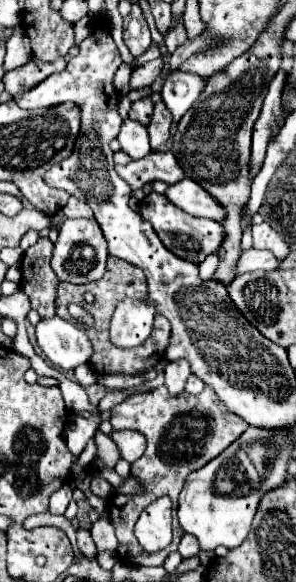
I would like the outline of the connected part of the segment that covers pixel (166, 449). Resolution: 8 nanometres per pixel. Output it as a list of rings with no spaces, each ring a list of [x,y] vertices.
[[[158,386],[158,388],[154,388],[154,390],[148,392],[148,394],[134,394],[134,396],[126,398],[122,404],[118,404],[118,406],[112,408],[112,418],[110,418],[110,422],[112,422],[112,428],[114,428],[114,430],[130,428],[130,430],[142,432],[142,434],[148,438],[148,448],[146,448],[144,456],[142,456],[138,462],[132,464],[132,476],[142,484],[142,494],[114,496],[114,498],[110,500],[110,520],[112,520],[114,526],[116,526],[116,534],[118,534],[118,542],[120,542],[120,546],[118,546],[120,560],[122,560],[122,562],[136,564],[136,566],[162,566],[162,562],[164,562],[164,558],[168,556],[168,552],[172,552],[172,550],[178,548],[178,542],[180,542],[180,538],[184,536],[184,532],[182,532],[182,528],[180,528],[178,522],[176,522],[176,524],[174,524],[174,540],[172,540],[172,544],[170,544],[168,548],[164,548],[164,550],[160,550],[160,552],[154,552],[154,554],[150,554],[150,552],[138,548],[138,542],[136,542],[136,538],[134,538],[134,524],[136,524],[136,520],[140,518],[142,508],[146,508],[160,498],[160,496],[170,496],[170,500],[172,500],[174,506],[176,506],[178,494],[180,494],[180,490],[182,490],[182,486],[184,486],[186,476],[188,476],[190,472],[194,472],[194,470],[206,466],[206,464],[208,464],[212,458],[216,458],[218,454],[222,454],[234,440],[238,440],[238,438],[244,434],[244,430],[246,430],[248,426],[246,426],[246,422],[242,422],[242,418],[238,418],[236,414],[230,414],[230,412],[226,410],[226,406],[222,406],[222,402],[218,402],[218,396],[214,394],[214,390],[210,390],[210,386],[206,386],[206,388],[204,388],[200,394],[196,394],[196,396],[186,394],[186,392],[182,392],[182,394],[178,394],[178,396],[170,396],[170,392],[166,390],[166,386]]]

